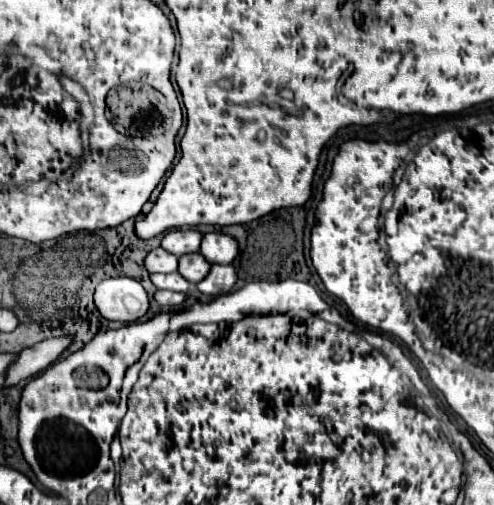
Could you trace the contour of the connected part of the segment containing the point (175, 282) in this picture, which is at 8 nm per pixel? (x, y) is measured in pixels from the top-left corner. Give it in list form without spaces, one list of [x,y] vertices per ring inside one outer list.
[[[152,273],[150,275],[152,283],[158,287],[158,289],[168,289],[168,291],[182,291],[186,293],[190,289],[190,283],[180,275],[180,273]]]

